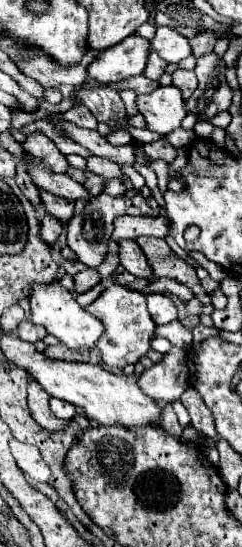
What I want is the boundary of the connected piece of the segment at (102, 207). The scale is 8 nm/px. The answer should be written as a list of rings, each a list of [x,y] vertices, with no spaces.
[[[100,194],[92,200],[86,202],[84,210],[74,214],[72,220],[68,220],[66,230],[68,230],[68,246],[74,250],[74,254],[78,256],[78,260],[90,268],[98,268],[100,262],[104,260],[106,254],[106,246],[108,240],[112,236],[112,220],[118,214],[124,214],[126,208],[132,206],[132,200],[128,196],[108,196],[108,194]]]

